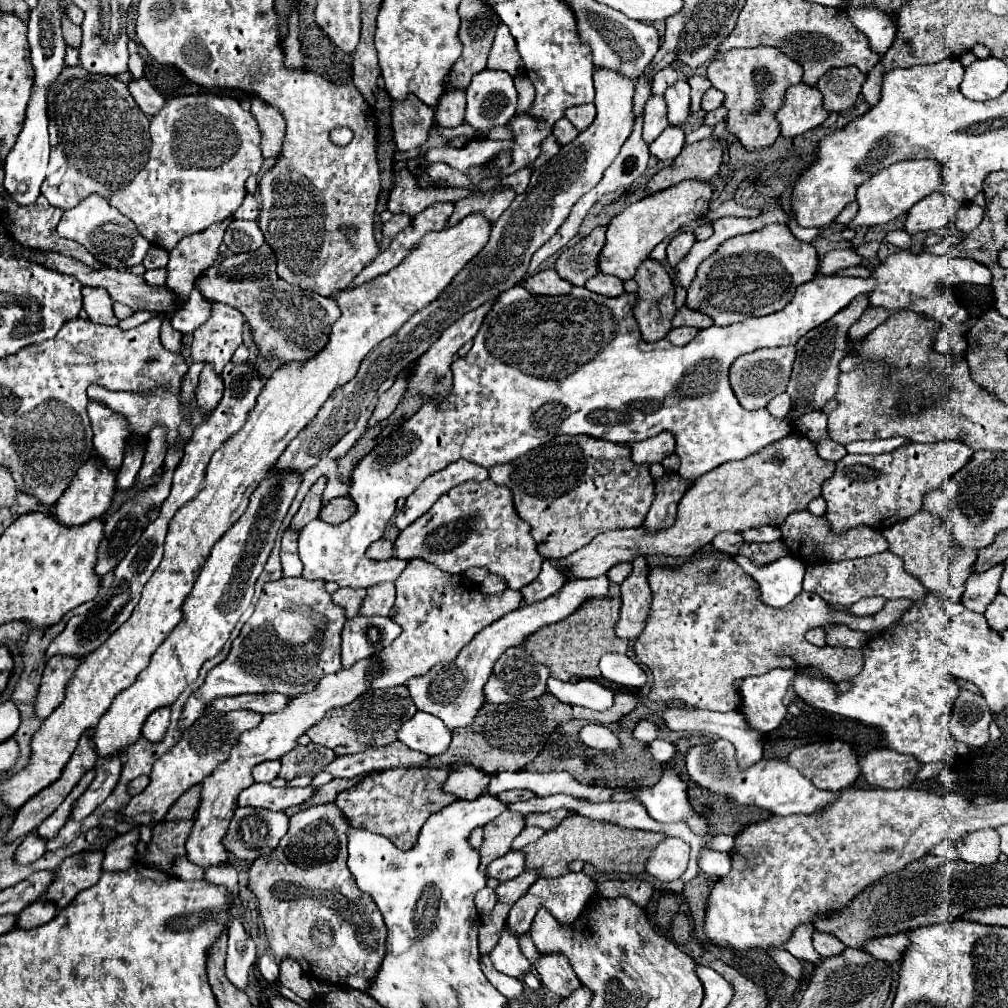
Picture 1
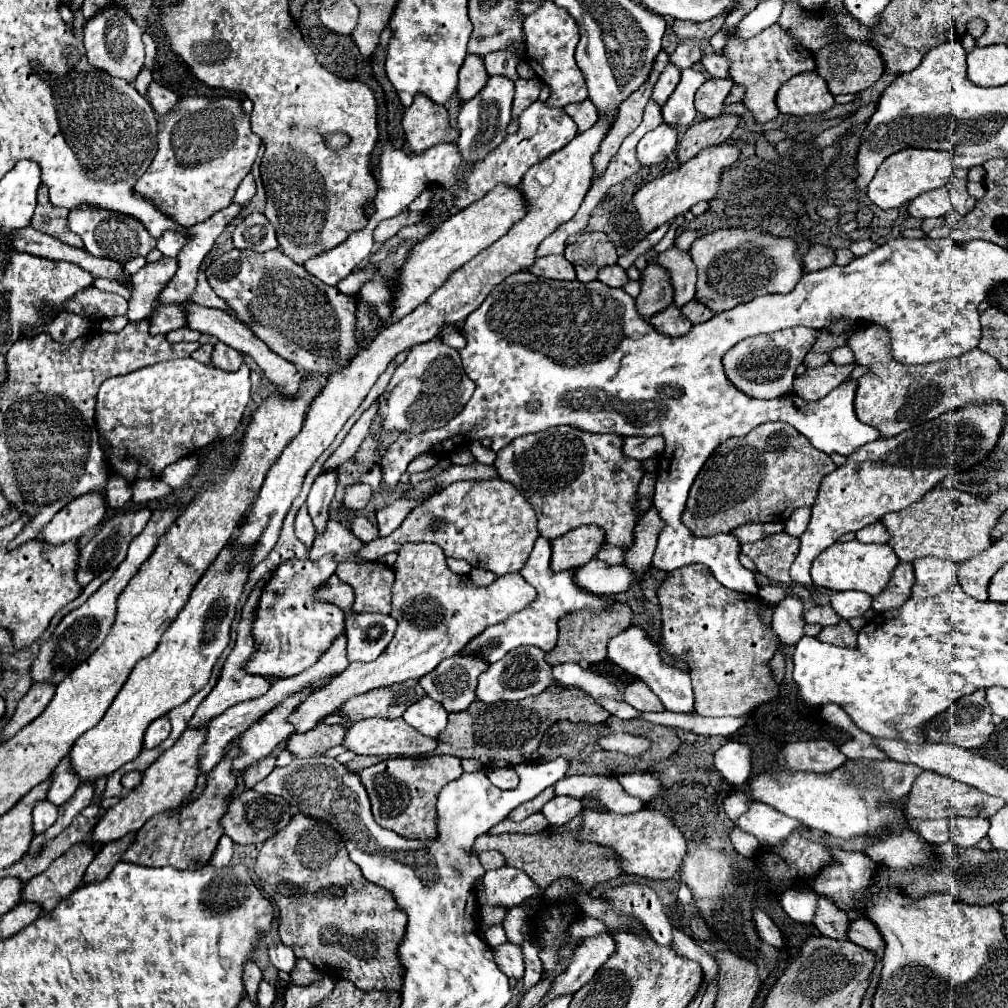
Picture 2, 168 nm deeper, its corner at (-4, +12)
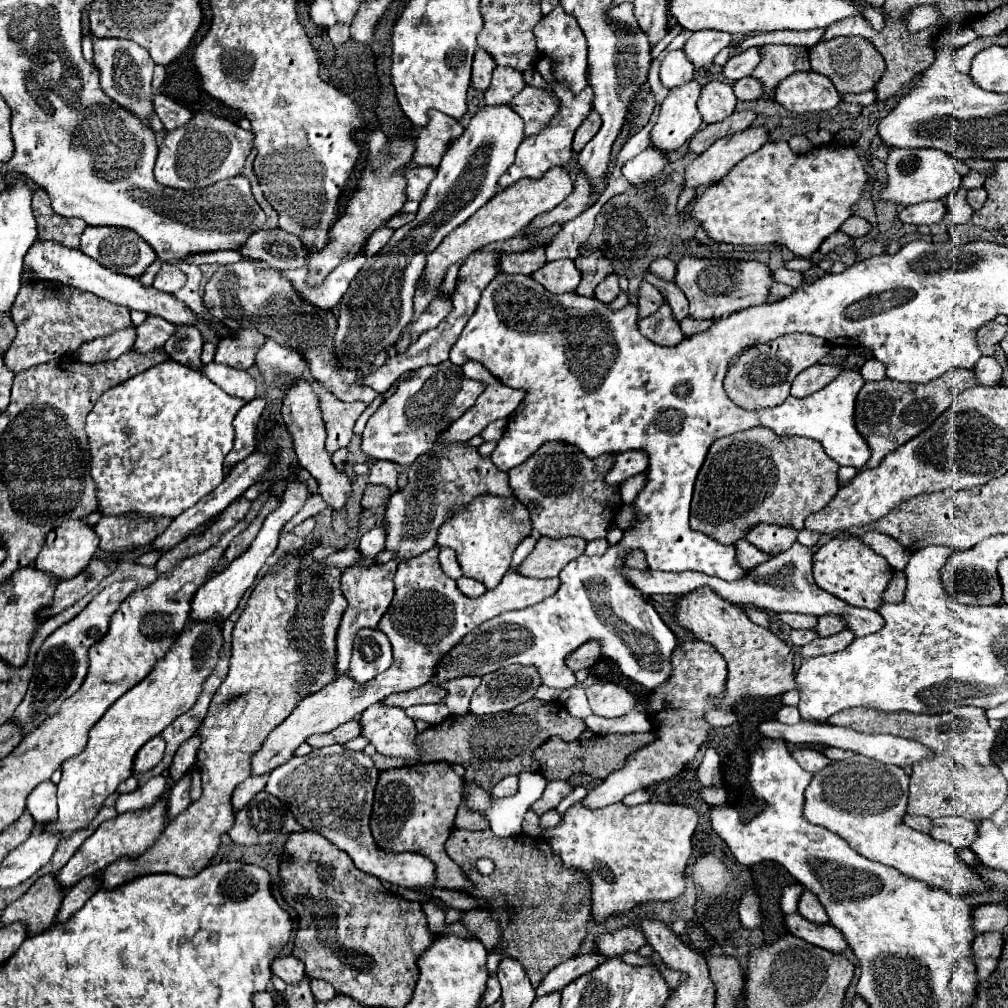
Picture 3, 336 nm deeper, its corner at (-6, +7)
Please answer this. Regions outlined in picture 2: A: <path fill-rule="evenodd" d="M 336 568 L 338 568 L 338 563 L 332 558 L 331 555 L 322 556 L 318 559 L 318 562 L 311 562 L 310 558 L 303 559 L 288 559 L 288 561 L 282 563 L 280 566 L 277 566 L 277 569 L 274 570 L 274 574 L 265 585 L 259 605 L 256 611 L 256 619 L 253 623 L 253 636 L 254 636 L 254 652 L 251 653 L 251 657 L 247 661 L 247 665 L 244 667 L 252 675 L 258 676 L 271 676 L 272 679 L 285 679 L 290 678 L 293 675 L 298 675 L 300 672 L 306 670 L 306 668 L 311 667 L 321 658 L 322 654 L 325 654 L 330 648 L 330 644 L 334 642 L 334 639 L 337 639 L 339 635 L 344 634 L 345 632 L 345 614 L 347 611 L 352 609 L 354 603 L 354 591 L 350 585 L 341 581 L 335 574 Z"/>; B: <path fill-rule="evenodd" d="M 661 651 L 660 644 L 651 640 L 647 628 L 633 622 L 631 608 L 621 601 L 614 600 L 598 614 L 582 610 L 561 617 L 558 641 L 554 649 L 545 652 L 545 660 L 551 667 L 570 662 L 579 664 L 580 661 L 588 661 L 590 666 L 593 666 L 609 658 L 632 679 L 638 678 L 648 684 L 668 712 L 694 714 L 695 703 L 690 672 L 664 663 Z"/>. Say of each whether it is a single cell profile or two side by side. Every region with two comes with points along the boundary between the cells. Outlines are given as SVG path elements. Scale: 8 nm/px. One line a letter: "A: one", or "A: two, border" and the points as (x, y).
A: two, border (334, 574), (323, 582), (313, 594), (319, 600), (335, 604), (345, 613)
B: two, border (633, 623), (616, 634), (608, 642), (606, 646), (608, 657)

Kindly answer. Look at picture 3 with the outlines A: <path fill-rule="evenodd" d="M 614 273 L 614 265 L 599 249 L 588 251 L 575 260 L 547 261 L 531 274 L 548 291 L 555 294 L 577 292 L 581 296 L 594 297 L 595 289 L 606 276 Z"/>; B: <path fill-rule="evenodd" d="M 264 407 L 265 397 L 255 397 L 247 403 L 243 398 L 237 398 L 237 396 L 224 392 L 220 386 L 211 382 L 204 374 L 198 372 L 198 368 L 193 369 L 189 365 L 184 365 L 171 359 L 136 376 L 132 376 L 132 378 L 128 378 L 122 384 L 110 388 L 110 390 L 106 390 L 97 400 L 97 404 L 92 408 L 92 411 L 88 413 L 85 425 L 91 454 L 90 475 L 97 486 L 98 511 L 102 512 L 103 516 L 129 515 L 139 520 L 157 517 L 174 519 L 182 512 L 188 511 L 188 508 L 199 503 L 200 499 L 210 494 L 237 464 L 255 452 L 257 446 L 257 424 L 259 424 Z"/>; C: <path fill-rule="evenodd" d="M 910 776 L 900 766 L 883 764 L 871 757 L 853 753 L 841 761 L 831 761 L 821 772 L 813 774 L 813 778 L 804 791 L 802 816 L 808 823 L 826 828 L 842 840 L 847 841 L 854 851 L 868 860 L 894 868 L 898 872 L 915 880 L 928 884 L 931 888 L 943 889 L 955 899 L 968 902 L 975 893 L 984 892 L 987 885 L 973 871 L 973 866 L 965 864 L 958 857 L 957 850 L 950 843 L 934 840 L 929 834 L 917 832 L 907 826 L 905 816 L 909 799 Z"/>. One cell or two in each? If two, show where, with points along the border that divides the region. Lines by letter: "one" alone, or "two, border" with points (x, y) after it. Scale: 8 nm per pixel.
A: two, border (574, 260), (575, 268), (580, 275), (575, 291)
B: two, border (246, 402), (235, 414), (232, 422), (233, 445), (223, 458), (224, 477)
C: one

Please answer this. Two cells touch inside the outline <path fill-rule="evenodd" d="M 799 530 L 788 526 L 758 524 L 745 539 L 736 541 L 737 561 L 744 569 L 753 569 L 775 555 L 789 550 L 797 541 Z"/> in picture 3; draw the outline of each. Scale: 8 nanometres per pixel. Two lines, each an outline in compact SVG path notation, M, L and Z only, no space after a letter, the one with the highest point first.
M761 523L749 530L745 540L761 552L777 555L794 545L798 533L797 528Z
M745 539L736 541L733 546L736 546L737 561L744 569L756 568L756 566L760 566L763 562L775 557L775 554L761 552Z

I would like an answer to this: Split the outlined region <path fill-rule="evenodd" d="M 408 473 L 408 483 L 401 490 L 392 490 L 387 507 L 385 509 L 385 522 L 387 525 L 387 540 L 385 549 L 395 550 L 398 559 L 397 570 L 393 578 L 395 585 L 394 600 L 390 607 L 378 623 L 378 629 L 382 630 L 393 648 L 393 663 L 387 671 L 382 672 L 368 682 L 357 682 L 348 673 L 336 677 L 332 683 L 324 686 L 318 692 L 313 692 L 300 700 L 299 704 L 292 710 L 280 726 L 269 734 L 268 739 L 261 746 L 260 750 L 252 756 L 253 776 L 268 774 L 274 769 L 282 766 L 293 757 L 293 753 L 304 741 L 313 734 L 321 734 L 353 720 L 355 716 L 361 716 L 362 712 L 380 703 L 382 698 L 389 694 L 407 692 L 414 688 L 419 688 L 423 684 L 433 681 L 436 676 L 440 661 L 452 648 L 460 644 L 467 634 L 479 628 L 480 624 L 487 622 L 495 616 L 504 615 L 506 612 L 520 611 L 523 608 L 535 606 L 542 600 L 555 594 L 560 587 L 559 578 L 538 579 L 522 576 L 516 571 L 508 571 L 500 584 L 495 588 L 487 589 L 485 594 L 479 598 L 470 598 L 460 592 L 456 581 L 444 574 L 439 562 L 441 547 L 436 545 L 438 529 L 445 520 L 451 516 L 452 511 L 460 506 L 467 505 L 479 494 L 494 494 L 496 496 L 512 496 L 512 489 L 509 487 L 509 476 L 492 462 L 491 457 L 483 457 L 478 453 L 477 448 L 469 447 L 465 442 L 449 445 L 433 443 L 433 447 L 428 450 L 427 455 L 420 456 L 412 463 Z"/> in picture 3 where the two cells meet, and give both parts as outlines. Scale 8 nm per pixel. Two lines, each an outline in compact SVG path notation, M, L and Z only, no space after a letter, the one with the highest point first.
M465 442L433 443L427 455L420 456L409 468L408 483L401 490L392 490L385 509L385 549L395 550L398 560L419 556L433 548L438 529L452 511L467 505L479 494L513 495L508 473L499 470L491 457L480 456L477 448L469 447Z
M434 545L419 556L398 560L393 578L394 600L377 627L388 636L393 648L393 663L390 668L364 683L357 682L348 673L343 674L318 692L302 698L252 756L253 776L270 775L274 769L288 762L294 751L313 734L334 730L353 720L355 716L360 717L366 708L380 703L389 694L407 692L433 681L444 656L460 644L467 634L479 628L480 624L506 612L535 606L555 594L560 587L559 578L531 578L510 570L495 588L487 589L479 598L470 598L460 592L456 581L442 571L439 562L440 549L440 546Z

